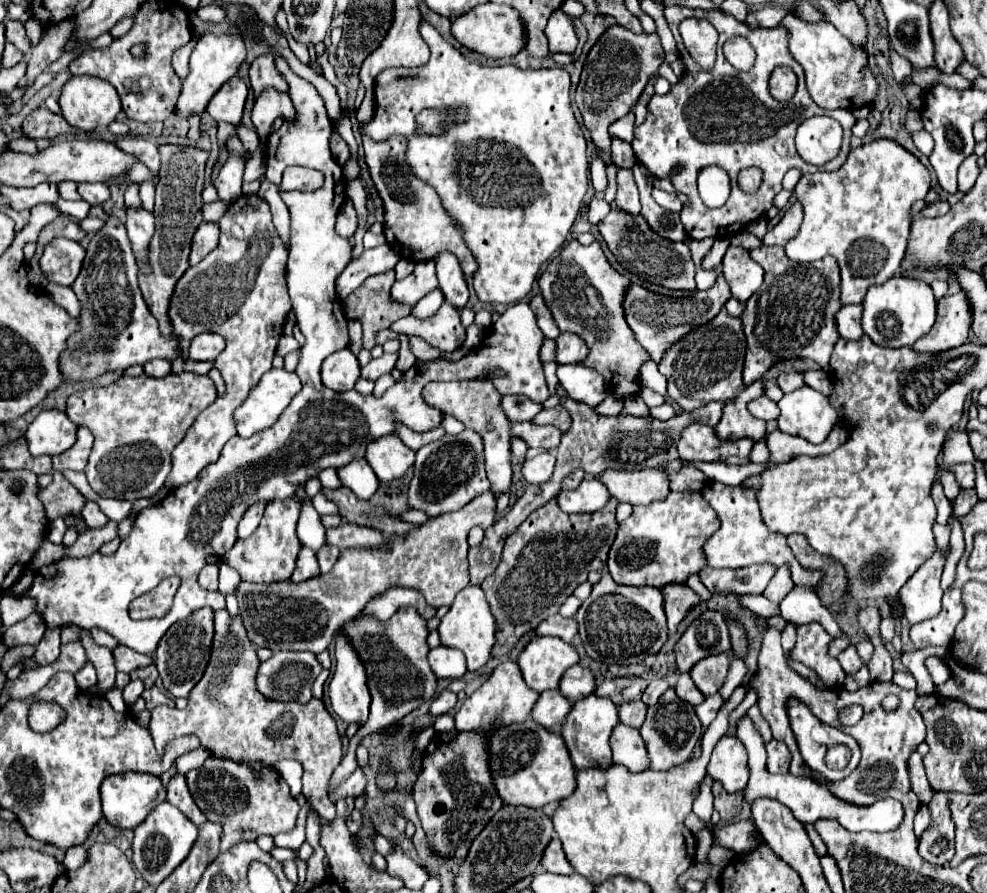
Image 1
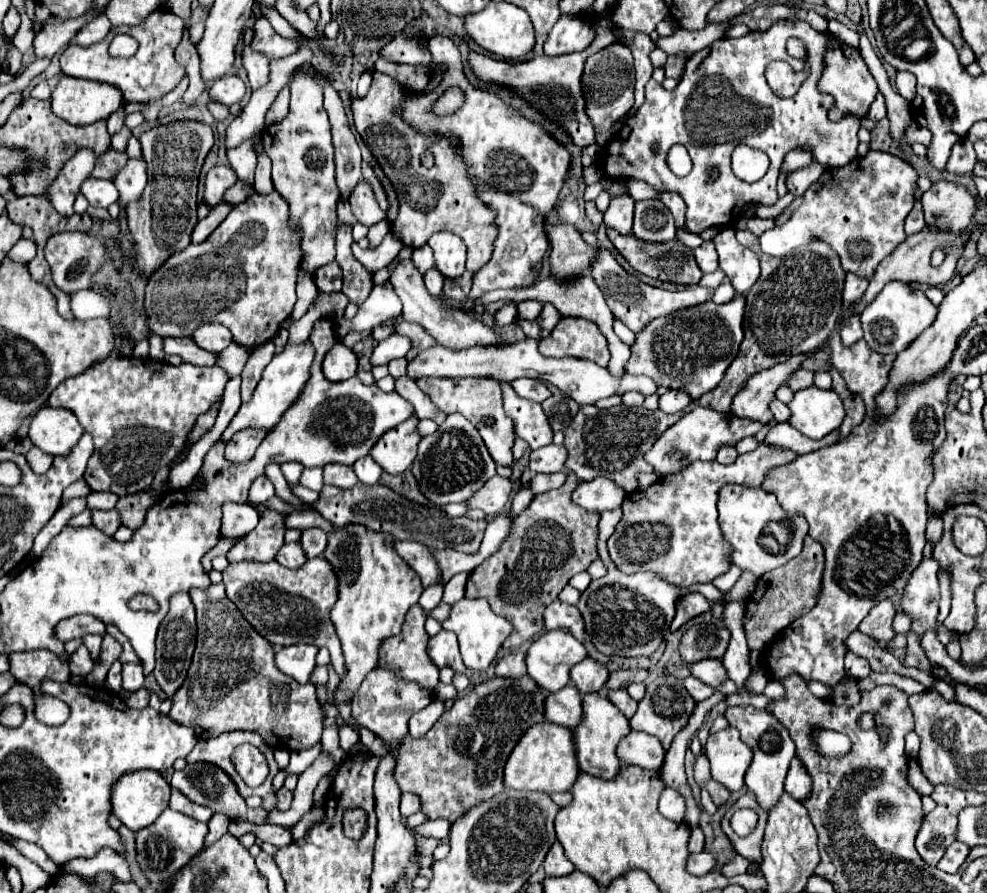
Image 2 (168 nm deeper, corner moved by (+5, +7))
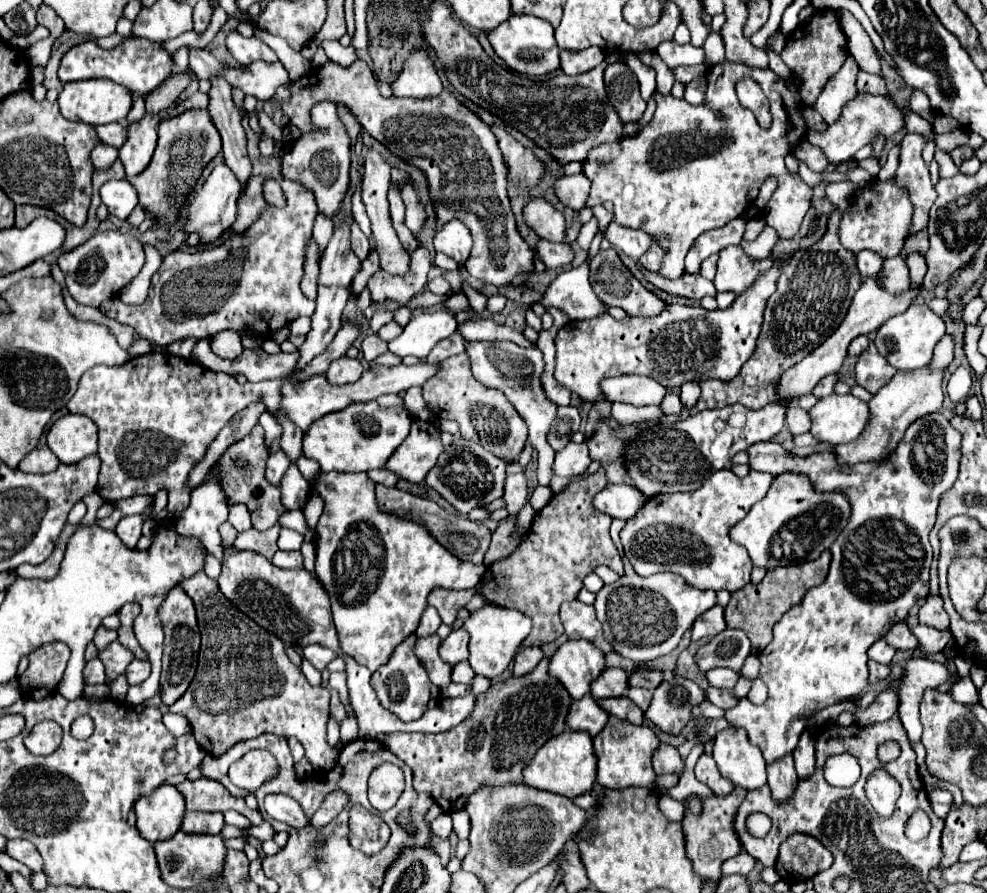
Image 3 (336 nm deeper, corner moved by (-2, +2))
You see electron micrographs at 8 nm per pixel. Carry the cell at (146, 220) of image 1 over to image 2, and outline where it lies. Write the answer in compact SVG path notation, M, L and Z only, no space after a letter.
M130 157L126 167L122 167L116 175L114 175L114 185L116 189L120 191L120 205L126 207L130 201L136 201L142 191L144 191L144 185L146 185L146 161L142 157Z

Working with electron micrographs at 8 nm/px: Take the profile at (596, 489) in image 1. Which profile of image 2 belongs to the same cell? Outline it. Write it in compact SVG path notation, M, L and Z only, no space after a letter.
M596 477L590 483L580 483L578 489L572 493L572 501L578 503L580 507L588 511L606 511L606 509L616 509L622 505L626 493L606 477Z

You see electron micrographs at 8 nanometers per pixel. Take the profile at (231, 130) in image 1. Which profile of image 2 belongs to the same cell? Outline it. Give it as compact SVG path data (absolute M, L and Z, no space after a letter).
M212 99L208 101L208 109L210 109L210 113L214 115L216 121L224 121L230 115L230 111L228 111L228 107L224 103L214 103Z

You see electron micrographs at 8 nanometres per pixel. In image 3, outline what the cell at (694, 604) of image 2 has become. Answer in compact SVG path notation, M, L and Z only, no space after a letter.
M713 606L707 612L703 612L691 626L691 640L699 640L705 636L715 636L717 632L725 630L723 620L723 606Z

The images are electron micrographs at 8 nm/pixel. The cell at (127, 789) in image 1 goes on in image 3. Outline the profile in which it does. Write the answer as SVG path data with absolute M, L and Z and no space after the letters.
M163 784L155 788L151 796L141 796L141 800L133 804L133 810L137 814L139 834L149 842L157 842L167 840L181 828L185 800L175 786Z

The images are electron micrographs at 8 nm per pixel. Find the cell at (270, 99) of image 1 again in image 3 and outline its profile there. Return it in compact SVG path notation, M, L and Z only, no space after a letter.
M237 32L227 36L227 48L233 54L233 58L243 66L249 66L257 60L263 60L267 64L279 62L277 54L267 44L263 44L259 38L243 38Z

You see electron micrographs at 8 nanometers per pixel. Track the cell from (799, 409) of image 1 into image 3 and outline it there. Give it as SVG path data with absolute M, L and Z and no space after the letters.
M831 394L811 410L811 434L821 442L843 444L855 440L869 420L869 408L855 396Z

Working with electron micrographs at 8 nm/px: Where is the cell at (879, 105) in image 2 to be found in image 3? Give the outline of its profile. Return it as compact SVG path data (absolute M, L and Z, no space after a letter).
M901 110L904 113L906 132L912 134L923 134L923 136L927 138L927 148L923 150L923 160L925 160L927 164L931 164L931 160L934 159L936 148L936 134L933 130L932 124L909 110Z

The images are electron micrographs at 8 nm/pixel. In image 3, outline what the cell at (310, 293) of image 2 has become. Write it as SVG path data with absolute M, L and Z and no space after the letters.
M319 214L319 216L317 216L317 224L315 224L315 228L313 228L313 240L315 240L315 244L321 248L321 254L325 252L331 236L333 236L333 222L331 222L329 218L325 218L325 216Z

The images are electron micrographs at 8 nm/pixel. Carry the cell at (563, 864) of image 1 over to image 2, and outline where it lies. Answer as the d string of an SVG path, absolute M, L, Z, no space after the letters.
M556 841L544 859L544 871L548 877L564 877L574 871L574 865L566 859L562 845Z

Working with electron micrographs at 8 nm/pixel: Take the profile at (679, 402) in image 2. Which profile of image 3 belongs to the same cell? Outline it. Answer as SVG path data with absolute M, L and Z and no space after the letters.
M687 382L687 384L683 384L683 386L681 386L681 394L679 394L679 398L683 400L681 404L683 404L683 408L685 408L685 410L693 408L693 406L697 404L699 396L701 396L701 390L699 390L699 384L693 384L693 382Z

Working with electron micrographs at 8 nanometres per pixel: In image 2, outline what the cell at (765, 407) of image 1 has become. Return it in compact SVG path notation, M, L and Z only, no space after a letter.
M774 399L774 401L770 403L770 409L772 409L774 419L776 419L778 423L782 423L782 421L788 421L788 419L790 419L790 409L788 409L788 405L786 405L786 403L782 403L782 401Z

